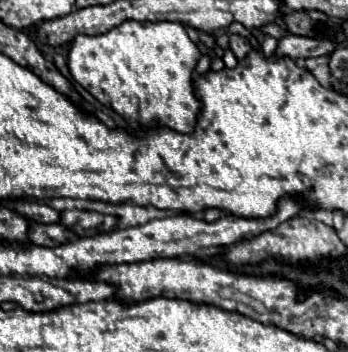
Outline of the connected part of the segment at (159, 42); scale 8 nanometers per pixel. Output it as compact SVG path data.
M124 21L120 23L118 27L110 29L108 33L102 33L102 35L92 35L92 37L86 37L86 35L78 35L74 41L72 41L72 47L70 47L70 53L68 53L68 69L70 69L70 75L92 95L96 97L102 105L106 107L112 107L118 115L126 117L126 119L132 119L132 121L138 121L142 127L156 127L158 123L162 127L168 127L168 129L174 129L178 133L192 133L194 131L194 125L196 125L196 115L198 115L198 109L200 109L200 103L198 99L194 97L194 89L192 89L192 73L194 73L194 67L196 67L196 61L200 59L200 51L198 47L194 45L194 41L188 37L186 29L182 23L174 23L174 21L158 21L158 23L140 23L140 21Z

